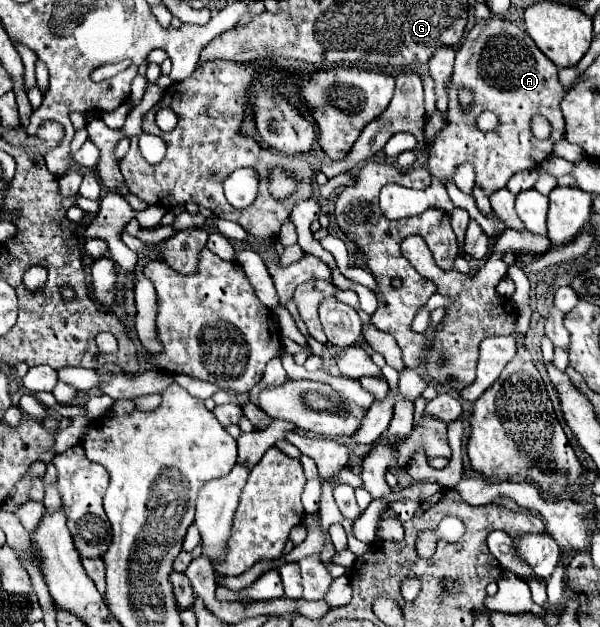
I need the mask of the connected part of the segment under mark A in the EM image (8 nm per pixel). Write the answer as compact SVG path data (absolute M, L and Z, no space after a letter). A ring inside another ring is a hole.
M502 16L478 20L456 52L450 104L446 110L450 124L446 124L446 132L438 134L432 150L428 152L430 174L446 184L454 178L458 166L472 164L476 184L486 192L486 196L494 194L498 188L504 188L516 172L538 168L552 154L552 146L564 138L564 118L560 112L564 96L566 88L558 80L558 68L542 56L540 48L524 28ZM462 88L470 90L474 96L468 112L458 104ZM484 110L492 110L500 118L494 132L480 132L476 128L476 118ZM536 114L542 114L552 124L548 140L538 140L530 130L530 120Z

